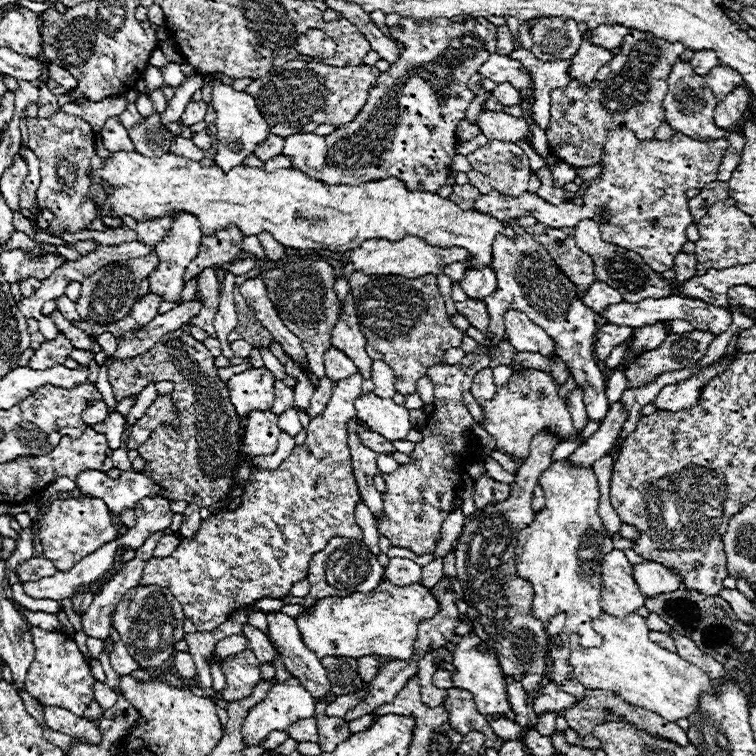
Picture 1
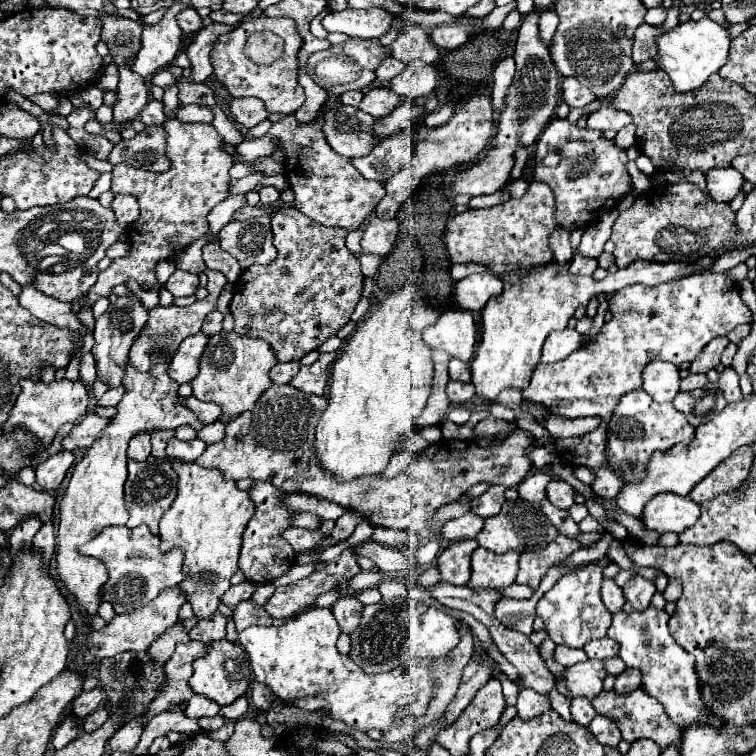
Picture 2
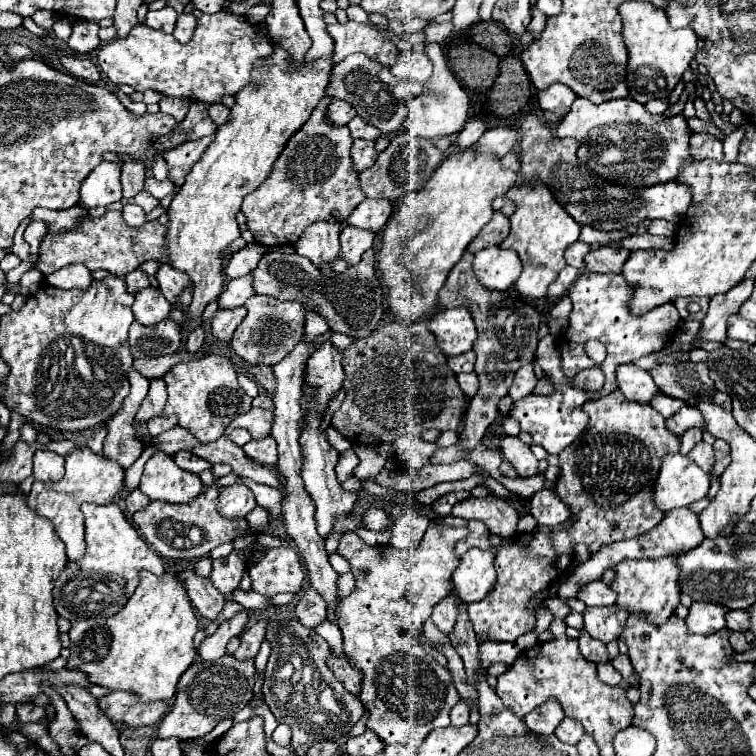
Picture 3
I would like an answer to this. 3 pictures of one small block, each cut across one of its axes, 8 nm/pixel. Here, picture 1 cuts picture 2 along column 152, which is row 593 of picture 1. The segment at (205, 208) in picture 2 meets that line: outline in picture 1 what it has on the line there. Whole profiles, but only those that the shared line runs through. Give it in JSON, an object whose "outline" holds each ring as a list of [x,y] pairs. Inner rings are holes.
{"outline":[[[356,372],[334,386],[332,398],[322,414],[310,420],[306,426],[306,442],[296,446],[294,452],[276,470],[252,470],[242,502],[236,510],[226,514],[210,516],[202,520],[200,530],[192,538],[180,538],[180,544],[168,558],[150,558],[144,566],[140,586],[160,586],[170,588],[176,600],[182,604],[184,616],[190,618],[198,632],[208,632],[218,628],[240,608],[254,604],[260,598],[282,598],[288,596],[290,588],[306,578],[308,564],[312,556],[328,544],[334,536],[346,536],[362,540],[362,530],[354,520],[354,506],[358,496],[358,486],[352,476],[352,462],[348,452],[348,420],[356,418],[354,398],[362,392],[362,374]]]}

